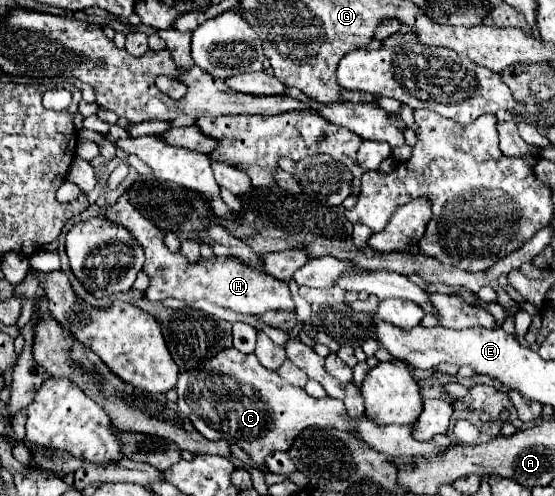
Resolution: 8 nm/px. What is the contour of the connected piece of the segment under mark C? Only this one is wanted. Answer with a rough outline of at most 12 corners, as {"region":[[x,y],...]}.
{"region":[[234,348],[180,374],[178,408],[208,440],[266,466],[310,426],[350,430],[390,458],[452,440],[350,418]]}

